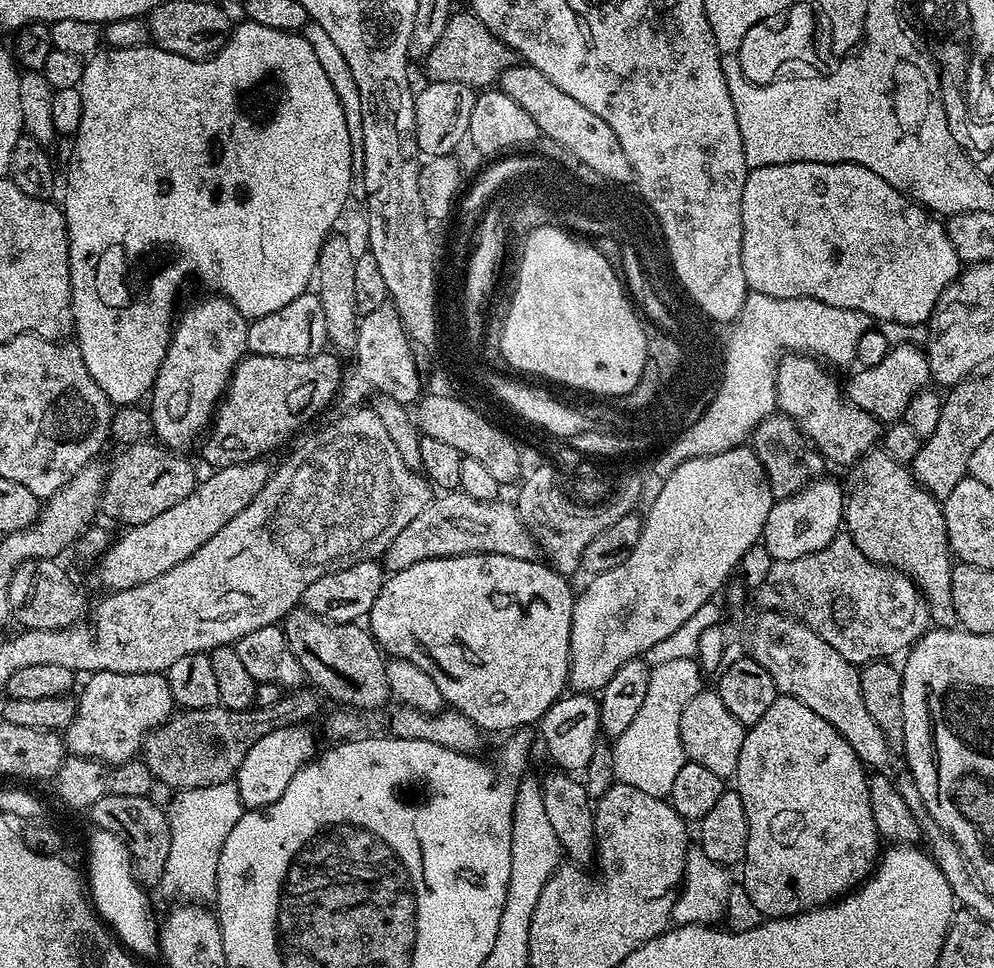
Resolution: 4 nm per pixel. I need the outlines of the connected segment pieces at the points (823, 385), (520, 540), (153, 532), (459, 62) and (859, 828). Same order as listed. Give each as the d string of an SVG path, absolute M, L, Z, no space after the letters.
M784 354L776 365L776 378L782 378L782 406L779 411L790 417L808 438L808 443L825 461L851 466L877 447L882 424L842 395L842 384L817 357L807 354Z
M448 490L437 495L390 542L384 552L382 563L385 573L391 574L398 570L406 570L418 562L426 562L434 558L447 556L465 556L466 554L506 554L506 558L522 558L523 560L541 559L542 553L528 527L516 512L515 503L503 504L503 499L480 501L470 493L461 490Z
M263 459L251 460L249 464L235 464L225 468L217 468L211 474L199 481L193 492L178 506L170 506L166 514L158 514L158 518L150 518L150 522L131 525L125 536L111 541L107 552L99 557L100 580L105 589L121 592L127 588L138 586L142 582L150 582L166 570L174 570L178 562L186 562L194 550L206 546L230 518L242 514L254 498L266 486L270 475L270 468L264 465Z
M471 10L453 11L446 30L424 61L429 81L462 82L474 90L491 87L499 81L507 68L517 63L518 57L479 20Z
M777 695L776 700L770 702L766 714L762 714L762 718L758 718L758 722L751 724L745 731L734 777L734 783L736 783L734 791L742 798L742 806L746 810L748 819L748 841L746 842L746 854L742 861L742 869L744 868L742 886L746 894L750 894L754 906L758 906L761 917L797 916L800 912L809 912L811 908L823 908L824 905L831 904L842 896L847 896L849 892L868 879L882 852L882 847L880 848L882 837L874 826L874 814L870 810L868 777L866 765L858 758L858 754L854 754L850 742L846 742L846 738L842 738L842 734L838 734L838 730L834 730L834 726L830 726L826 718L818 718L818 714L810 710L810 706L802 706L802 702L789 696Z

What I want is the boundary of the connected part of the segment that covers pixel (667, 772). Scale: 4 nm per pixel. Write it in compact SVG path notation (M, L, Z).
M676 656L673 660L664 660L648 674L648 689L642 702L642 710L630 722L623 734L615 739L612 746L614 772L619 783L634 786L636 790L650 797L667 797L674 784L675 775L687 763L687 756L681 744L680 719L682 710L694 694L705 687L699 663L695 659L687 660Z

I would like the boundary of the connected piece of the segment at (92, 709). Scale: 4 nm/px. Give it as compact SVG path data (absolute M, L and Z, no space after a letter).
M94 672L85 680L88 681L76 700L73 721L62 732L67 751L73 757L97 760L104 766L126 762L141 751L148 734L173 715L174 701L163 672Z

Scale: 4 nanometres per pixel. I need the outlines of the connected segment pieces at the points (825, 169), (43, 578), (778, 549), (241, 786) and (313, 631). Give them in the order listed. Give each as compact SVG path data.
M790 162L771 164L770 166L749 169L742 192L742 270L746 277L749 291L766 294L776 298L808 297L826 302L839 309L854 309L864 312L869 319L878 319L881 323L923 325L932 317L934 306L946 290L946 286L955 281L962 271L960 255L954 250L945 225L940 224L935 215L927 208L902 195L896 187L890 186L884 178L856 163L820 163Z
M28 560L12 575L10 582L12 616L25 629L58 630L71 628L83 621L84 596L68 577L66 569L56 560Z
M817 478L792 496L773 503L766 518L762 543L773 561L793 560L822 550L841 531L844 518L844 489L832 480Z
M303 724L275 728L266 734L266 738L262 738L262 742L250 746L250 754L242 758L242 766L234 777L240 802L245 809L267 809L269 804L276 804L278 798L282 798L286 786L290 786L290 778L294 778L296 771L317 755L316 736L309 728Z
M297 606L284 617L282 627L307 683L319 689L327 699L329 696L337 700L337 705L353 710L380 708L390 700L385 653L363 623L335 624Z

